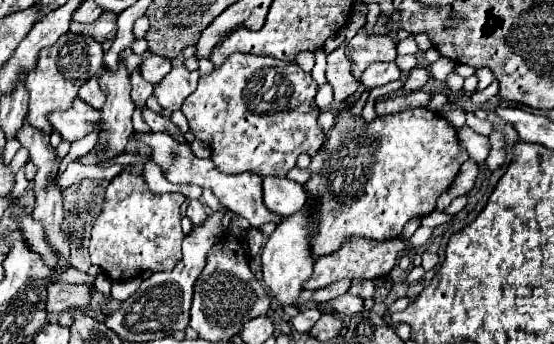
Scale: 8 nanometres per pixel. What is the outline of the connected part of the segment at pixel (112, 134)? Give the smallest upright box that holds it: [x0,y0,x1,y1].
[80,60,134,164]

